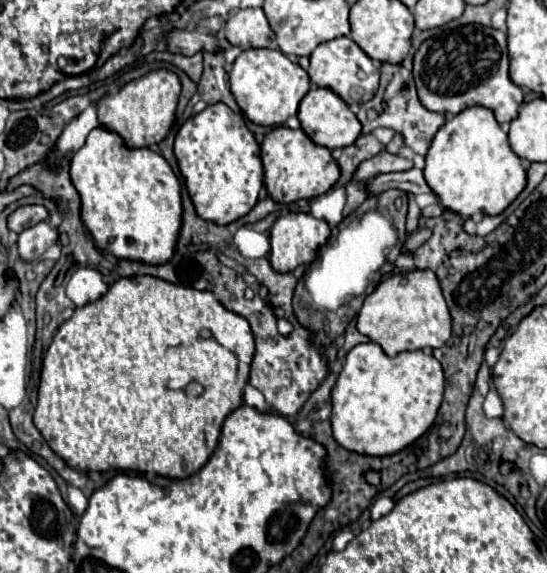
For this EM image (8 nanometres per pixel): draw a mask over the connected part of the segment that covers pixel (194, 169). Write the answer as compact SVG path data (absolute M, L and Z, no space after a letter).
M214 103L202 113L190 117L176 135L174 155L178 159L180 173L186 179L186 189L196 213L202 219L228 225L248 215L256 205L264 181L260 145L244 125L244 117L234 113L228 105Z

